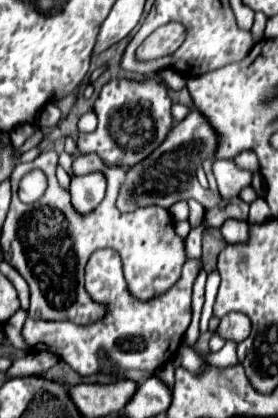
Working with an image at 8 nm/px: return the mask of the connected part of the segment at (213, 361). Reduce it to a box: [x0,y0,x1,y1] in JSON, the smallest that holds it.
[208,342,238,368]

